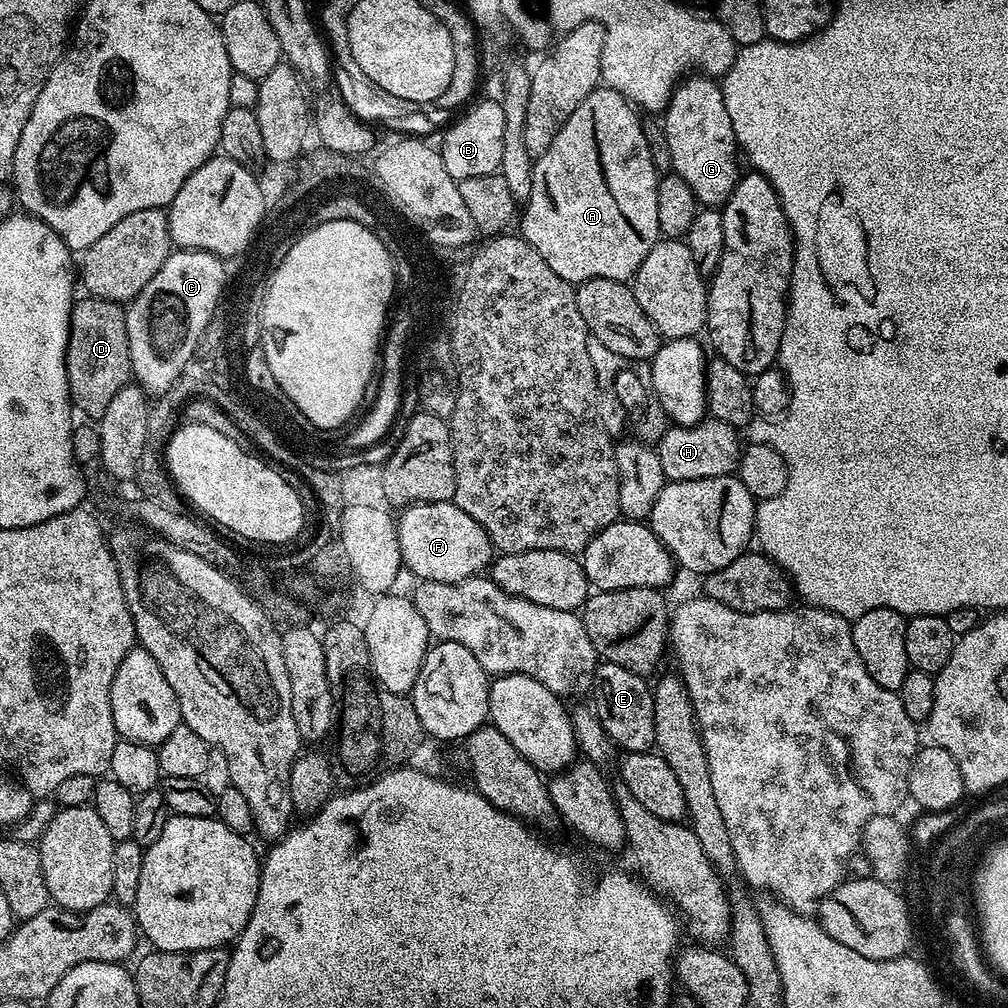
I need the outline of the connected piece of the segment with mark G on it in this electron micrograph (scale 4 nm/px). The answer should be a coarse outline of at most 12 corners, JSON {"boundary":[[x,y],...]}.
{"boundary":[[677,83],[662,113],[671,171],[701,205],[738,179],[721,85]]}

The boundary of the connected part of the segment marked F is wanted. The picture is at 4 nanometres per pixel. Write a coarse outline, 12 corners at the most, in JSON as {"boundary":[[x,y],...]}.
{"boundary":[[454,502],[409,504],[403,567],[457,584],[494,560],[486,530]]}

